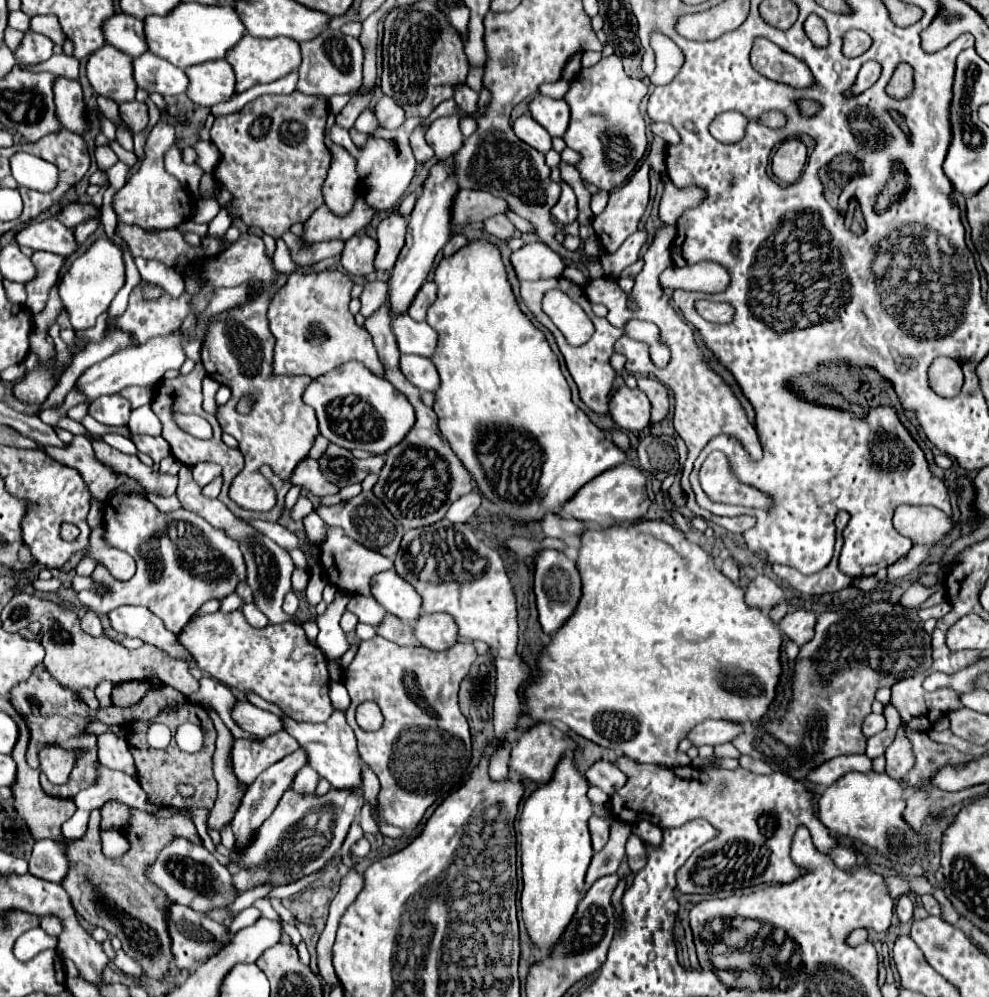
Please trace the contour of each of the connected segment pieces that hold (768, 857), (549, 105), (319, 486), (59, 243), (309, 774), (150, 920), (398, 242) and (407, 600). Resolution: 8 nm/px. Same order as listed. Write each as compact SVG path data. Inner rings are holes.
M621 756L615 760L617 766L627 774L627 784L617 792L613 794L613 798L609 798L611 802L611 813L618 817L620 820L627 822L628 824L637 824L643 820L647 820L660 828L674 828L683 826L687 822L695 818L704 818L709 820L717 830L719 830L719 836L707 844L703 844L689 860L687 860L687 868L683 868L683 886L677 886L679 892L683 894L715 894L715 892L721 892L721 890L739 890L739 888L749 888L749 886L755 886L755 884L789 884L789 882L795 882L797 878L801 878L805 874L805 870L801 866L797 866L791 858L791 842L793 842L793 836L797 832L799 826L805 826L809 830L813 844L819 852L827 854L839 846L839 840L817 820L816 813L812 810L811 794L805 790L805 784L803 782L793 782L791 778L787 778L787 774L777 774L777 772L771 772L767 776L759 776L759 774L753 774L745 768L737 768L737 770L723 770L723 768L717 768L717 770L699 770L699 768L693 768L693 766L677 766L677 768L663 768L663 766L657 766L657 764L635 764L633 760Z
M539 94L531 104L529 104L531 116L553 136L553 138L563 138L565 130L569 128L569 106L565 100L553 100L543 94Z
M305 458L305 460L293 470L291 484L309 490L313 496L329 496L329 494L337 494L337 492L341 490L339 486L335 486L333 482L329 482L329 480L321 474L321 470L319 470L319 466L317 466L317 460L313 460L313 458Z
M49 218L41 222L33 222L15 234L15 242L19 246L29 246L33 250L45 250L59 256L73 256L77 252L77 244L73 232L61 222Z
M305 766L305 770L301 770L293 782L291 782L291 790L299 792L299 794L311 794L315 792L319 782L319 774L315 774L315 770L311 770L311 766Z
M131 808L131 820L125 830L131 848L121 858L109 860L101 852L99 809L91 812L87 832L81 838L65 842L69 872L63 878L61 886L73 898L77 914L83 916L89 924L101 926L111 936L117 936L123 942L123 952L139 962L145 974L151 978L161 978L169 970L171 962L169 936L165 934L165 906L169 904L169 900L145 878L145 866L153 862L157 850L161 850L161 846L165 846L165 842L169 842L169 838L173 836L185 836L191 842L201 842L195 824L189 820L189 814L181 814L173 816L171 810L161 810L157 814L159 818L155 818L147 812ZM181 814L185 814L187 818Z
M399 214L387 216L377 226L379 250L375 256L375 270L383 270L383 272L393 270L397 254L401 252L401 246L405 244L405 228L407 228L407 220Z
M395 570L375 574L371 580L371 594L389 614L405 622L415 622L421 612L421 596L409 582L399 578Z

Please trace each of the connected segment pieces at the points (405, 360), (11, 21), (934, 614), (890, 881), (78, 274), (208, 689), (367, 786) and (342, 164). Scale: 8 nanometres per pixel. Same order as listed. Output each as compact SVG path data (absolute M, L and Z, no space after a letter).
M401 356L401 370L411 384L415 384L423 392L437 392L439 388L439 374L435 364L429 358L421 356Z
M21 10L10 11L8 16L8 26L20 31L26 31L30 26L30 18Z
M941 602L937 606L931 606L931 608L925 608L925 610L919 610L919 616L923 620L929 620L929 618L943 618L947 612L951 610L949 602Z
M887 878L887 880L885 880L885 886L889 888L889 894L891 894L893 900L899 898L903 892L909 892L909 884L903 882L901 878Z
M109 238L95 240L85 254L73 260L69 270L61 276L59 284L59 296L65 304L65 310L71 318L71 324L75 330L85 330L95 326L95 320L109 308L115 294L125 284L125 260L123 252L117 244L113 244Z
M203 676L199 680L199 690L191 696L193 702L201 704L201 706L209 706L211 710L215 710L219 714L219 718L227 724L227 728L231 730L231 734L235 738L257 738L251 734L245 734L241 728L235 726L233 720L229 720L229 710L231 710L231 702L235 700L235 696L231 694L229 688L225 688L221 682L217 682L211 676Z
M363 764L363 768L361 768L361 778L363 778L363 782L361 782L363 798L367 802L371 802L371 806L375 806L375 798L377 798L377 792L379 792L379 780L367 764Z
M339 144L329 146L331 168L323 184L325 204L335 214L347 214L353 208L353 200L359 192L357 160Z

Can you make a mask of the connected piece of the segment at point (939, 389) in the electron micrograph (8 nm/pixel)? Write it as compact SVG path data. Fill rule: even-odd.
M935 358L929 368L929 386L939 396L956 396L962 388L961 365L951 358Z

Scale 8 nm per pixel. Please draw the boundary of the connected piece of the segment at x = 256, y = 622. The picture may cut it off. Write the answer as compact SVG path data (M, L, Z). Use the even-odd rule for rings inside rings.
M245 604L241 610L243 610L243 614L245 614L245 620L247 620L253 628L263 628L263 626L267 626L267 618L265 618L253 604Z

